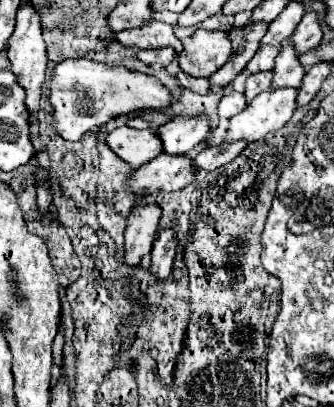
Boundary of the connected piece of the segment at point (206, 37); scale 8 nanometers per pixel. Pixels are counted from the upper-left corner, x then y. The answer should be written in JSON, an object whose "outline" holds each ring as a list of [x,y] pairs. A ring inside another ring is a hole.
{"outline":[[[196,30],[182,44],[184,50],[178,56],[178,66],[182,72],[196,78],[212,76],[228,62],[232,54],[232,44],[226,38],[226,32]]]}

